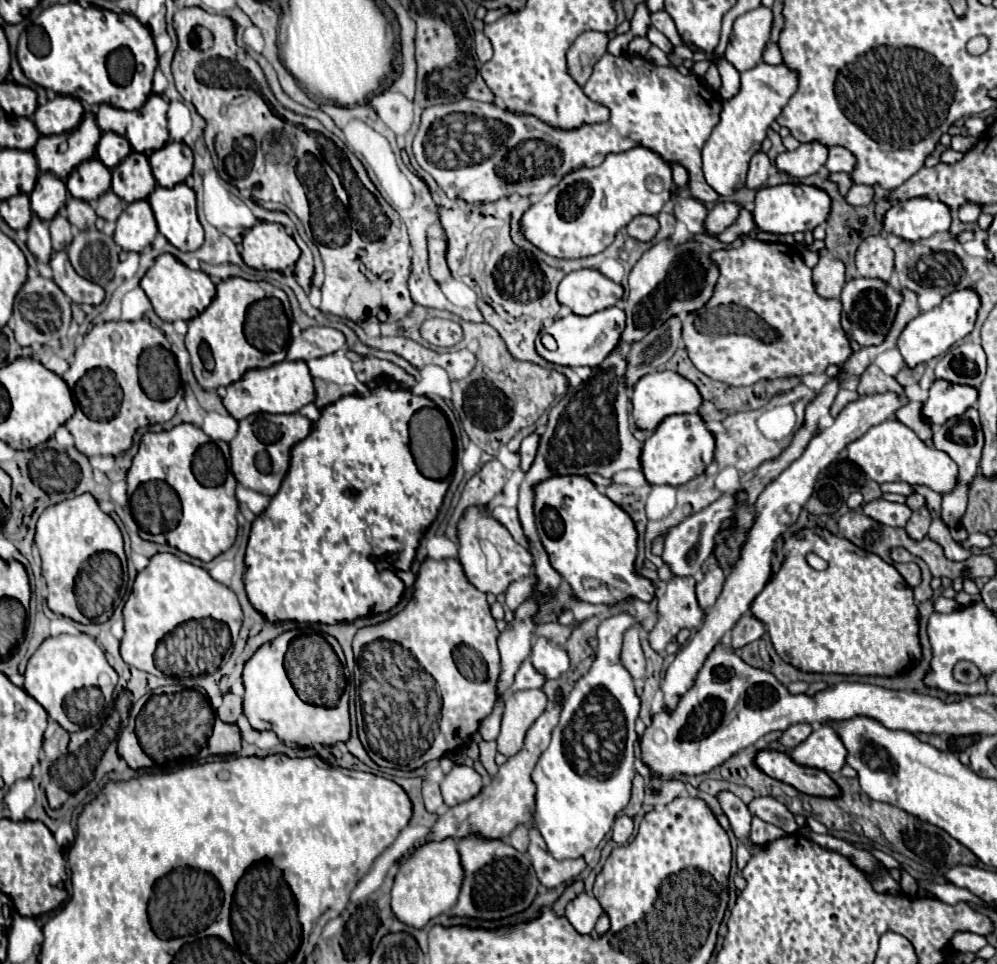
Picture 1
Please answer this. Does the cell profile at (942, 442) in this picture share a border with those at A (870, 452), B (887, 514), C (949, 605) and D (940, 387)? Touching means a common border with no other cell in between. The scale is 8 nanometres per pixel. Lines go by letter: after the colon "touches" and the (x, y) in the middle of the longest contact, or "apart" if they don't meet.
A: touches (951, 460)
B: apart
C: apart
D: touches (953, 417)

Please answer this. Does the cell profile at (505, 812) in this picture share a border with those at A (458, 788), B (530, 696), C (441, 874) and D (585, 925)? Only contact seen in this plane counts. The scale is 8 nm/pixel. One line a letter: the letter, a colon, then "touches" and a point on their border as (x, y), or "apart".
A: touches (469, 799)
B: touches (528, 730)
C: touches (430, 842)
D: apart

